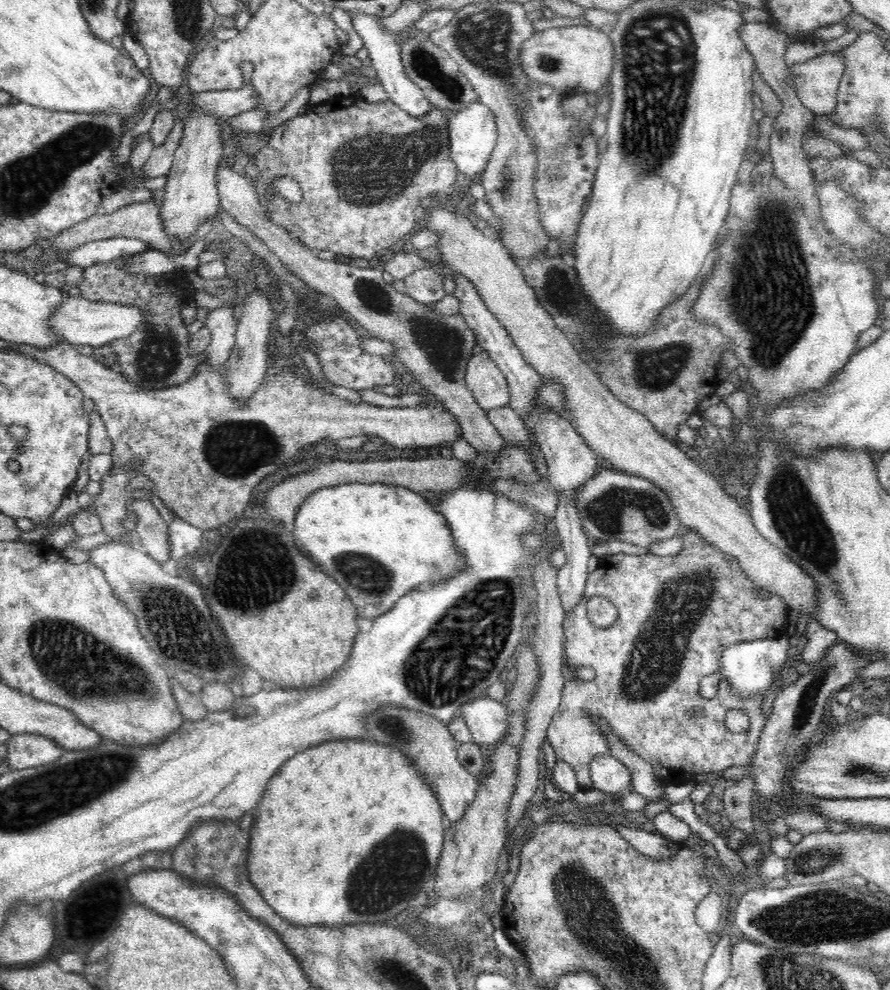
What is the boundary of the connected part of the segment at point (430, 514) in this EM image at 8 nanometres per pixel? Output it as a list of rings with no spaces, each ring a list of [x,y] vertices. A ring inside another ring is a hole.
[[[354,482],[325,487],[304,500],[295,515],[291,527],[294,528],[298,550],[306,552],[322,572],[336,580],[354,603],[360,617],[373,620],[382,616],[409,590],[450,578],[450,574],[458,574],[464,566],[465,558],[462,560],[459,552],[454,550],[446,517],[436,510],[432,497],[400,485]]]

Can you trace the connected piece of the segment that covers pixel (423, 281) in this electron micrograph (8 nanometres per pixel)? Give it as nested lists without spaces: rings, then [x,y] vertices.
[[[422,268],[404,278],[405,287],[414,300],[425,305],[434,304],[446,296],[443,275],[438,270]]]

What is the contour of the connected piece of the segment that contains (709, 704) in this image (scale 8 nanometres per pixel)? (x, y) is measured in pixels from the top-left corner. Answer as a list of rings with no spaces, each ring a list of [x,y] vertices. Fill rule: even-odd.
[[[682,530],[680,534],[682,536],[682,550],[680,550],[680,554],[674,556],[660,556],[652,553],[628,555],[620,552],[599,558],[599,565],[597,568],[593,572],[588,573],[586,586],[581,594],[578,604],[573,606],[571,613],[565,615],[565,619],[563,620],[564,637],[566,639],[565,654],[570,668],[592,668],[595,672],[595,678],[590,681],[578,678],[577,680],[565,682],[560,706],[558,706],[556,714],[552,716],[550,726],[548,726],[548,730],[546,730],[546,739],[549,740],[556,758],[566,761],[566,763],[574,769],[578,786],[581,790],[594,789],[594,785],[592,785],[592,777],[590,777],[590,762],[593,762],[596,756],[610,755],[610,743],[608,743],[608,739],[604,737],[600,725],[594,723],[594,721],[590,719],[592,716],[601,716],[601,718],[607,722],[609,728],[611,728],[611,732],[613,732],[613,734],[615,734],[627,748],[633,750],[634,754],[637,754],[640,758],[649,762],[655,769],[655,774],[668,784],[679,784],[693,780],[696,774],[720,774],[727,768],[746,765],[750,760],[753,760],[755,752],[757,751],[759,736],[767,721],[767,718],[762,714],[762,701],[764,696],[756,694],[756,696],[752,696],[752,698],[748,698],[748,700],[739,698],[737,692],[731,688],[730,683],[721,678],[719,680],[719,687],[716,695],[713,698],[704,698],[704,696],[700,695],[700,684],[702,684],[702,680],[704,680],[706,676],[719,672],[720,655],[727,646],[738,642],[752,642],[752,640],[760,640],[760,638],[778,638],[780,635],[786,633],[784,621],[786,620],[786,608],[788,608],[788,606],[778,595],[774,595],[773,593],[768,593],[766,595],[764,590],[760,590],[760,588],[748,578],[745,571],[742,570],[742,567],[739,565],[735,556],[730,556],[711,545],[708,545],[697,532]],[[592,596],[605,596],[614,604],[614,606],[616,606],[616,608],[618,608],[619,617],[612,625],[606,628],[597,628],[594,627],[592,622],[586,617],[586,602],[588,602]],[[728,710],[745,711],[746,716],[749,718],[749,728],[744,732],[731,732],[724,723]]]

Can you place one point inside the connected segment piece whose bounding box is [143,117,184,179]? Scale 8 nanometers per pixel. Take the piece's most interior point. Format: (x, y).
(161, 160)

